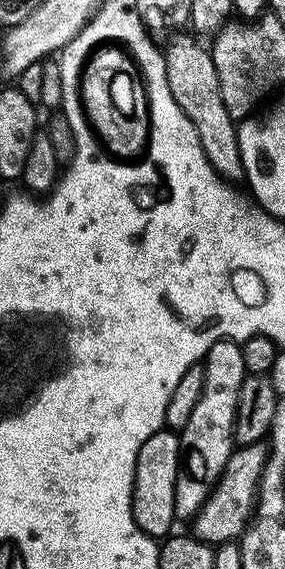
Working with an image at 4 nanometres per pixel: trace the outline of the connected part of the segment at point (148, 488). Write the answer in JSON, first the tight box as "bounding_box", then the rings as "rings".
{"bounding_box":[132,428,182,540],"rings":[[[165,428],[150,440],[146,440],[138,456],[136,490],[132,493],[132,514],[143,534],[149,534],[151,538],[157,540],[164,540],[173,533],[172,525],[176,522],[176,489],[180,486],[180,470],[182,474],[182,438],[179,433]]]}

